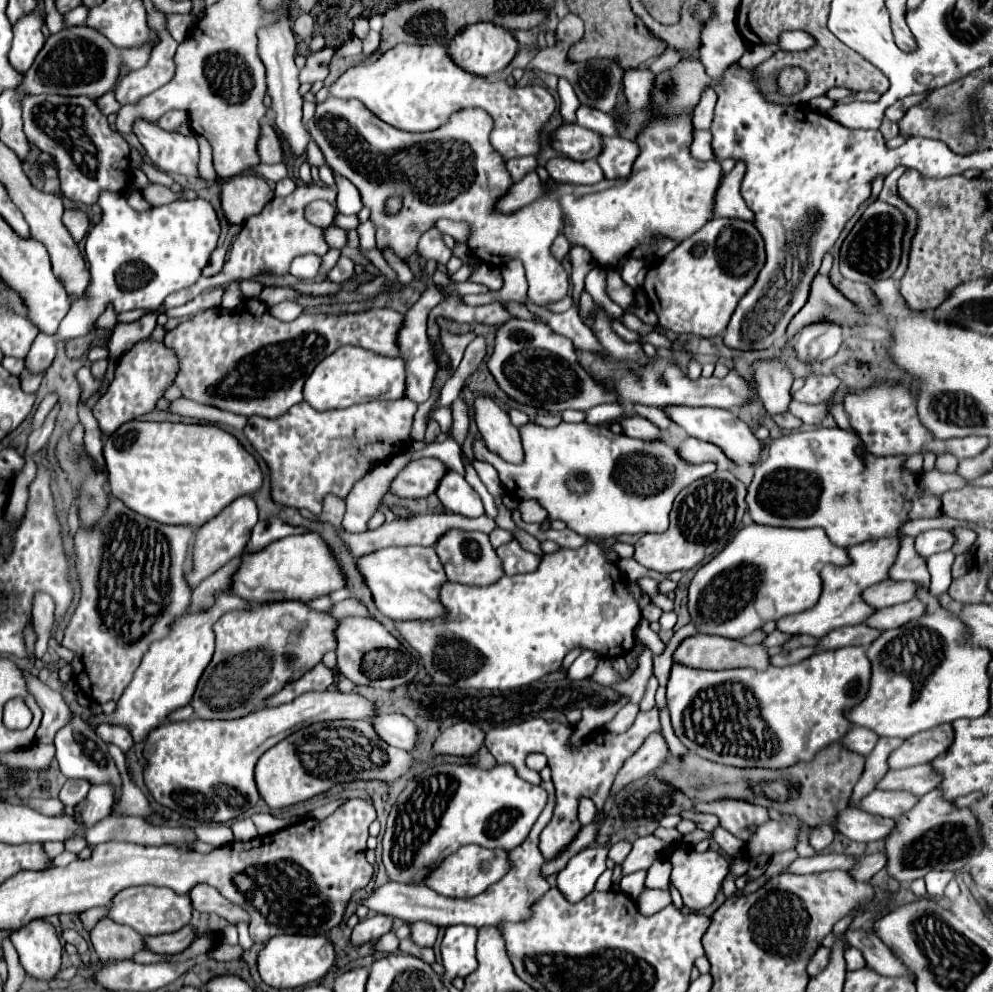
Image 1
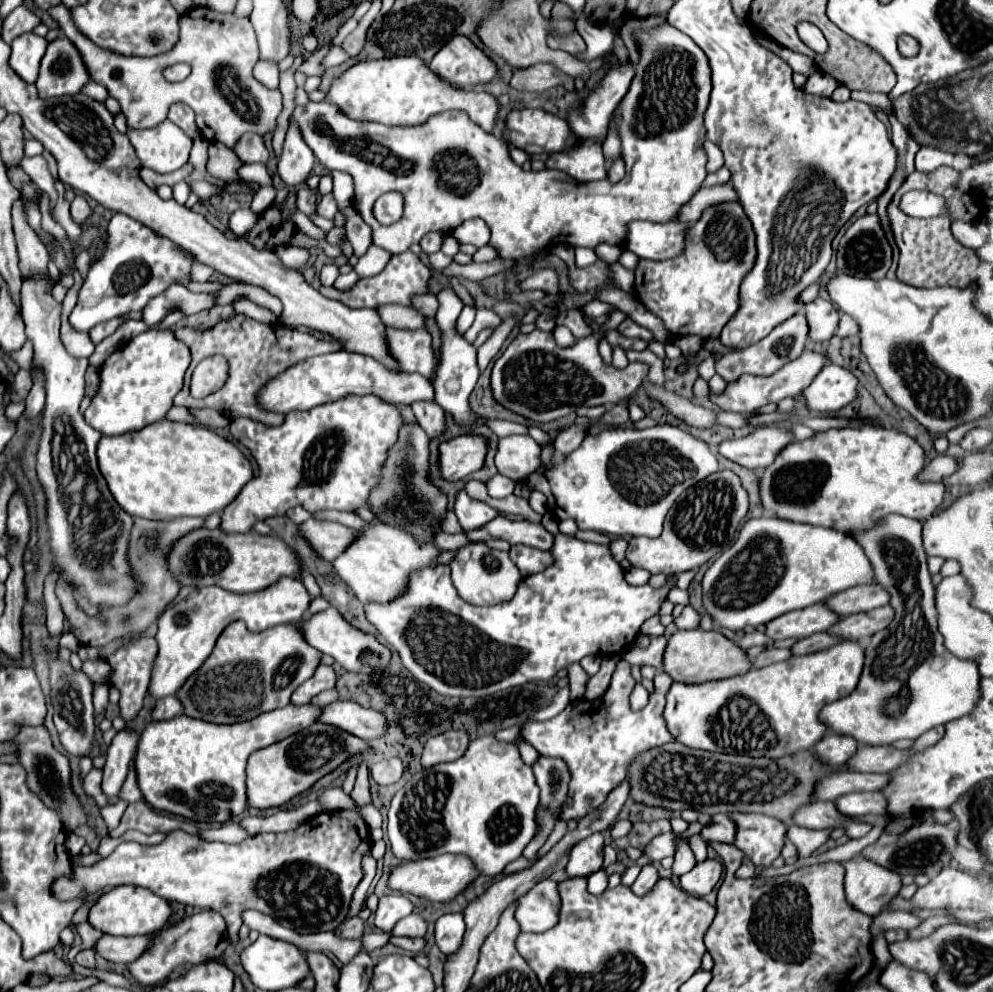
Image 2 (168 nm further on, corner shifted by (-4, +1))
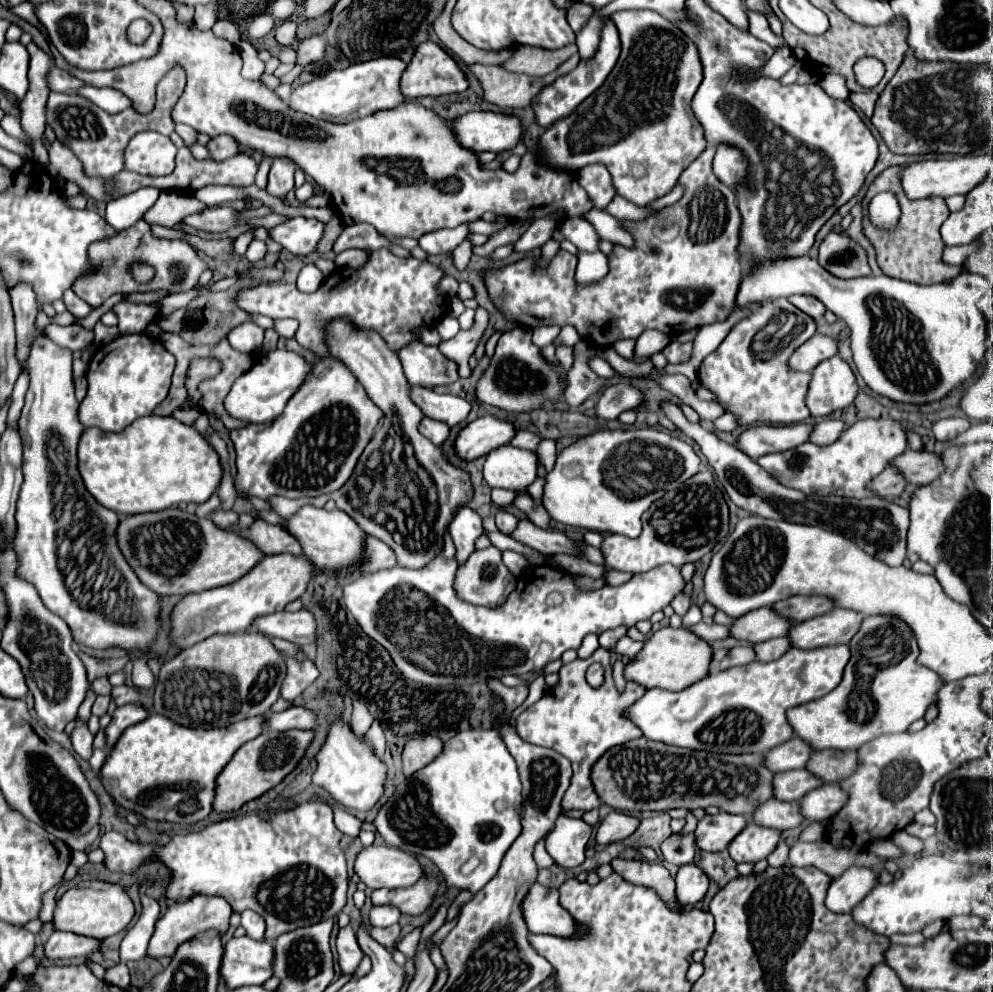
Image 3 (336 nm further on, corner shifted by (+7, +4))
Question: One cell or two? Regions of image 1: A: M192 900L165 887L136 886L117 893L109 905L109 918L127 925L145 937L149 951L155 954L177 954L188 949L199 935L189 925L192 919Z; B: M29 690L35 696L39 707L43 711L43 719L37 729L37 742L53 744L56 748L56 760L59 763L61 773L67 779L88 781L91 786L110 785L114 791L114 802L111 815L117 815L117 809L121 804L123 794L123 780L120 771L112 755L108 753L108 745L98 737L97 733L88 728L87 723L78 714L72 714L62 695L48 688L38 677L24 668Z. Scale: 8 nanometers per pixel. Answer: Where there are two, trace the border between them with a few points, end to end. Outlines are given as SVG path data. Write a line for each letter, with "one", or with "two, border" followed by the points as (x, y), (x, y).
A: two, border (188, 925), (186, 924), (172, 932), (149, 935), (145, 938)
B: two, border (73, 714), (70, 720), (53, 736), (52, 742)

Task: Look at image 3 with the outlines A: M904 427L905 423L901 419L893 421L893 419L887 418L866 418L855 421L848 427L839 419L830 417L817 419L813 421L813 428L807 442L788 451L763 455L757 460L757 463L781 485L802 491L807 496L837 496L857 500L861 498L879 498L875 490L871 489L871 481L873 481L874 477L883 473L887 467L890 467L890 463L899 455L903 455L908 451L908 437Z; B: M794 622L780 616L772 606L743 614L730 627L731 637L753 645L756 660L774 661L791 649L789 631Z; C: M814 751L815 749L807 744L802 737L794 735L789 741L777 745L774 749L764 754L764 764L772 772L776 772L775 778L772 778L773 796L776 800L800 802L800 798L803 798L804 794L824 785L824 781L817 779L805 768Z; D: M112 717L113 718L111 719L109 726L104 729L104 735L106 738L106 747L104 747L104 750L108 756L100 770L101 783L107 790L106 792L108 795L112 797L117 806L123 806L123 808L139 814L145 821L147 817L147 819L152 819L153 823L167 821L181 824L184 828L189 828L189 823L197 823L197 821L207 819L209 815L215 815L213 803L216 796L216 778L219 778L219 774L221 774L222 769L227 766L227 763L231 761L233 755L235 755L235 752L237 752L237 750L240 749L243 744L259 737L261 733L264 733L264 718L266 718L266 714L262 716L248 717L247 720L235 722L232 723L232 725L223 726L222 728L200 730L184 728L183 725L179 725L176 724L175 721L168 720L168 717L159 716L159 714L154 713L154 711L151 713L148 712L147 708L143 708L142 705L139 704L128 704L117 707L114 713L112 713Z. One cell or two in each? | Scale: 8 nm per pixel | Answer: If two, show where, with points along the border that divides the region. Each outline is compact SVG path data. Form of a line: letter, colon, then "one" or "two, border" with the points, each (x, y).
A: two, border (846, 426), (829, 444), (819, 445), (807, 440)
B: two, border (787, 636), (771, 637), (767, 640), (756, 642), (753, 645)
C: two, border (804, 768), (790, 769), (776, 772)
D: two, border (151, 713), (143, 720), (129, 726), (120, 735), (109, 754)

